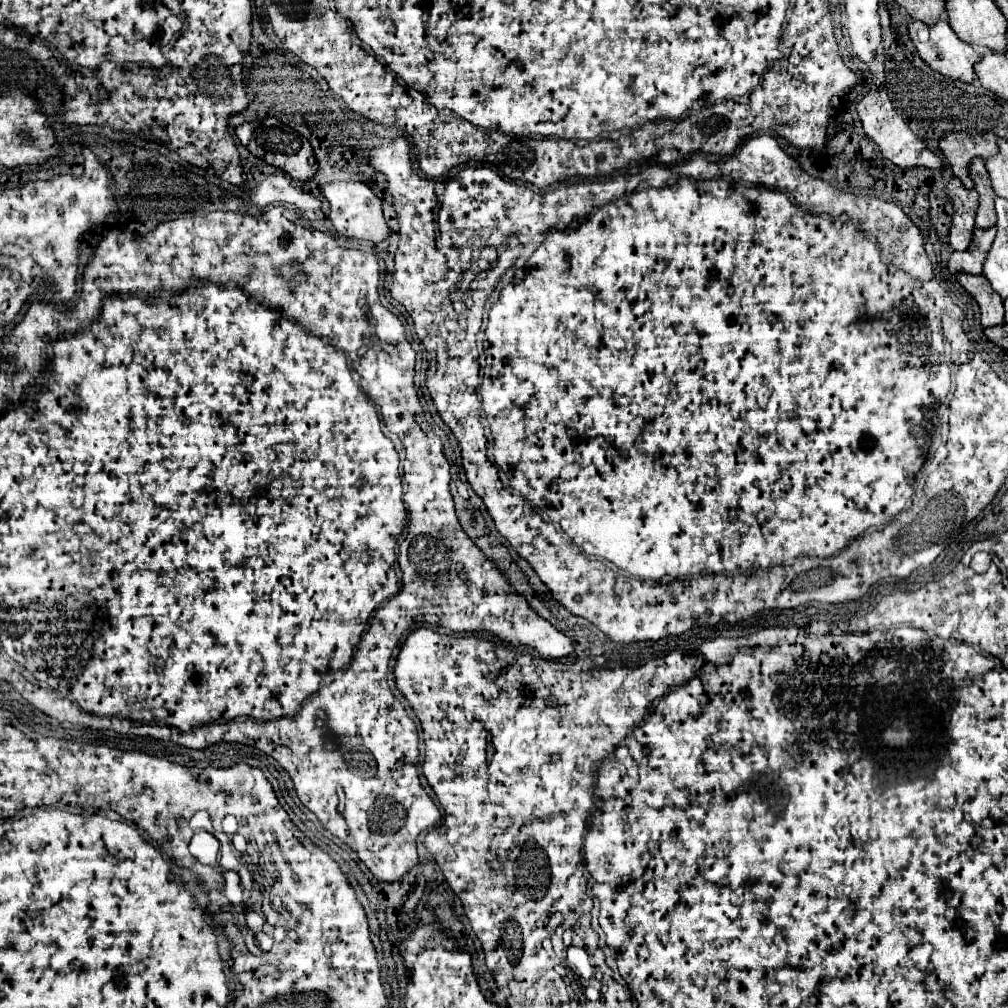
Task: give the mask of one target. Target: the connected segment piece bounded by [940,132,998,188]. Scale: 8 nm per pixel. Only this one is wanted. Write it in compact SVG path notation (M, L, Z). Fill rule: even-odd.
M952 132L946 134L944 140L940 142L942 154L948 158L952 172L956 178L962 180L966 188L974 188L974 182L968 176L968 166L970 162L978 158L990 158L998 152L998 138L994 134L994 140L986 140L982 136L968 136L964 132Z

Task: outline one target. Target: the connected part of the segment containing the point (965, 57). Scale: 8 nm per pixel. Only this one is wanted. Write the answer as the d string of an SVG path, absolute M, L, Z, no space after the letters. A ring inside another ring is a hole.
M910 20L910 40L914 42L914 46L918 48L918 54L920 58L930 66L934 68L936 72L952 78L952 80L960 80L960 82L974 82L976 80L976 72L974 72L974 64L980 62L982 54L978 48L962 42L956 32L950 28L950 24L946 20L940 20L936 22L934 26L928 26L928 28L922 28L926 24L922 22L914 22Z

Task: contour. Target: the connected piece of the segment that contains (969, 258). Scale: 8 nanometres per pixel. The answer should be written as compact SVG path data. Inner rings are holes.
M976 228L972 246L968 250L964 250L964 252L954 252L950 256L950 262L948 262L950 274L952 276L956 276L958 272L982 274L982 266L984 266L986 254L988 254L994 238L996 238L996 228L992 228L992 230Z

